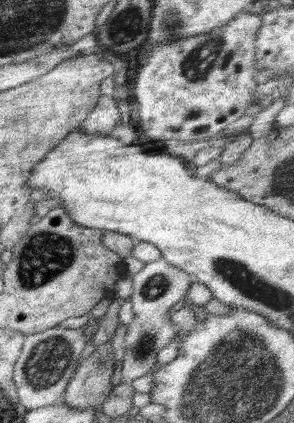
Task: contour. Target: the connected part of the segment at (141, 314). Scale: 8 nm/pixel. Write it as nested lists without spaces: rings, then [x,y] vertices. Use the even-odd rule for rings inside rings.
[[[159,259],[145,263],[144,267],[132,277],[133,294],[129,296],[132,303],[133,320],[128,325],[125,337],[125,355],[121,359],[121,381],[122,383],[130,383],[134,379],[139,379],[147,374],[159,359],[157,353],[170,344],[178,333],[176,326],[169,317],[169,309],[179,303],[187,293],[193,279],[189,273],[173,267],[165,259]]]

